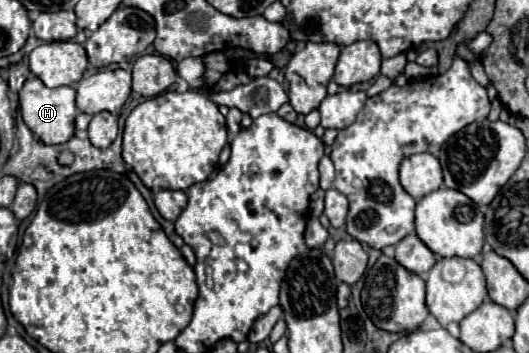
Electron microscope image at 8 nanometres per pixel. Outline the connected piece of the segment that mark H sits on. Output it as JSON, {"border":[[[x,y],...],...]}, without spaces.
{"border":[[[38,77],[26,79],[24,87],[20,89],[20,113],[28,129],[46,145],[60,145],[74,137],[74,119],[80,113],[76,103],[76,89],[74,87],[46,87]]]}

